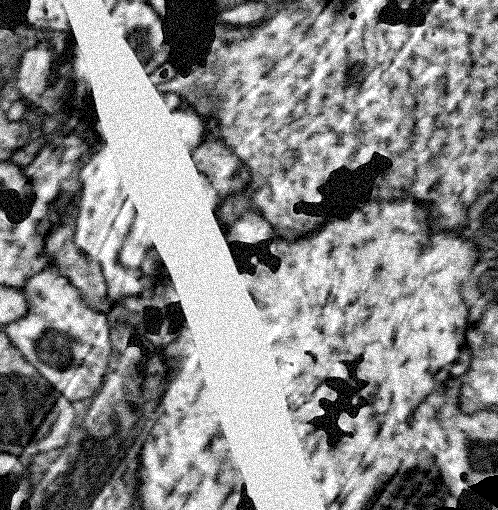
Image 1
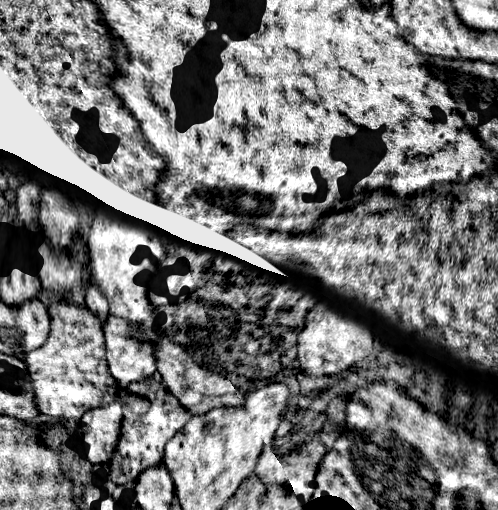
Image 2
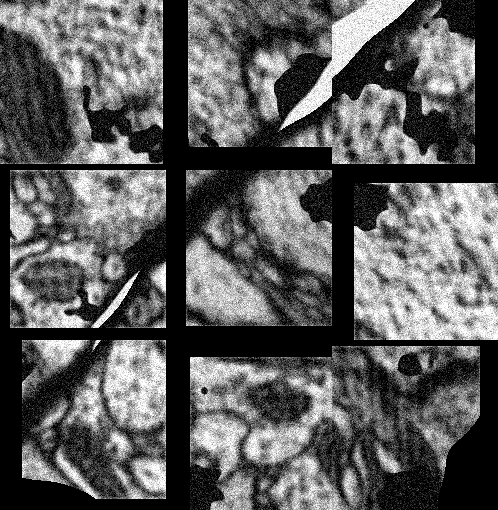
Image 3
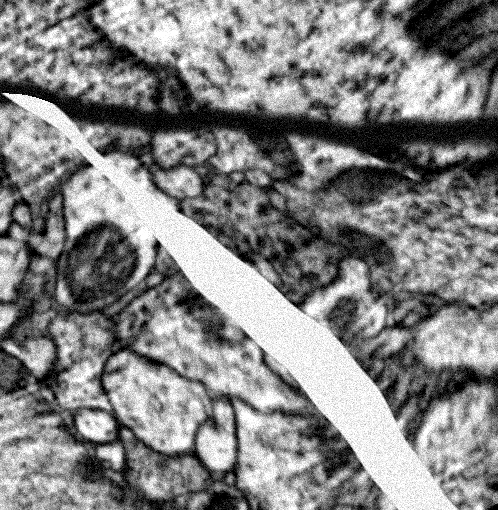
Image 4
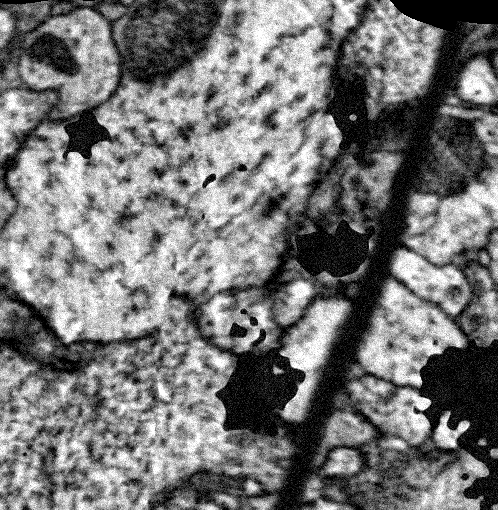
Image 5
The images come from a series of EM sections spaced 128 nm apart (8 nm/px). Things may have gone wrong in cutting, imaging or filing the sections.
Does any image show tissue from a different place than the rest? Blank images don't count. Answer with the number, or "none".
none

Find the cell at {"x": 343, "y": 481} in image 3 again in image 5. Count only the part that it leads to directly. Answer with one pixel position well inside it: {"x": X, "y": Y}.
{"x": 478, "y": 85}

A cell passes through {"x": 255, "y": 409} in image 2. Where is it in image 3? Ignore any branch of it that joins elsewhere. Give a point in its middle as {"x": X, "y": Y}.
{"x": 218, "y": 435}

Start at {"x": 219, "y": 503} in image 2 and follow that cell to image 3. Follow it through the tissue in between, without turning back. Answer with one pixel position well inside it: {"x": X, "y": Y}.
{"x": 142, "y": 382}

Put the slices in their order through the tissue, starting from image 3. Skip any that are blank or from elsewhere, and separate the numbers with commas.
3, 1, 5, 4, 2

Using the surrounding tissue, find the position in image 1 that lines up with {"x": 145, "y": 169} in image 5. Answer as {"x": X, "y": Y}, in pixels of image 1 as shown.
{"x": 371, "y": 370}

